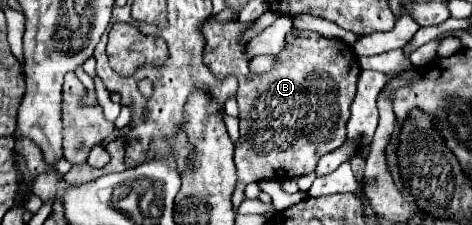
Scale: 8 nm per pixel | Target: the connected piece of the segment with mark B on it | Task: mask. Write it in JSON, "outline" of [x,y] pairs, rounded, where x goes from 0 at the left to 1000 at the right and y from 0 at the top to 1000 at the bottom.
{"outline":[[[436,93],[432,280],[458,342],[504,342],[508,618],[496,680],[504,813],[492,867],[496,929],[517,893],[525,813],[555,796],[623,796],[669,751],[678,698],[733,627],[742,458],[754,422],[763,280],[750,218],[720,173],[695,173],[665,138],[614,129],[602,218],[568,324],[534,324],[513,147],[534,102]]]}

